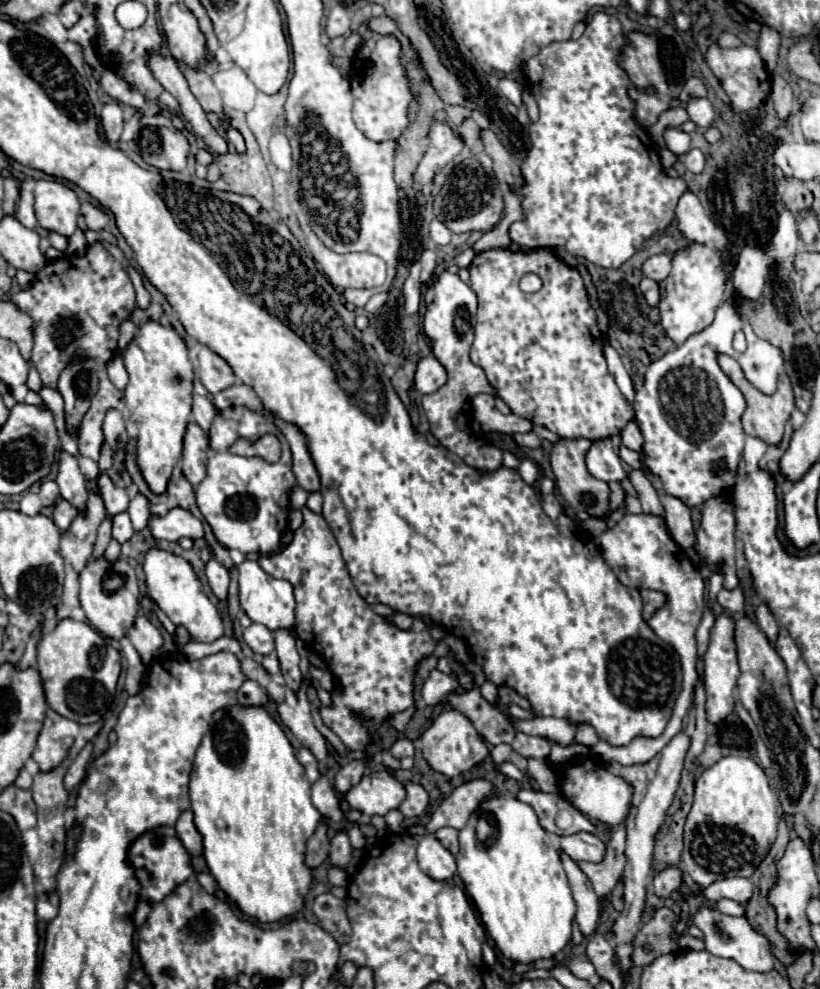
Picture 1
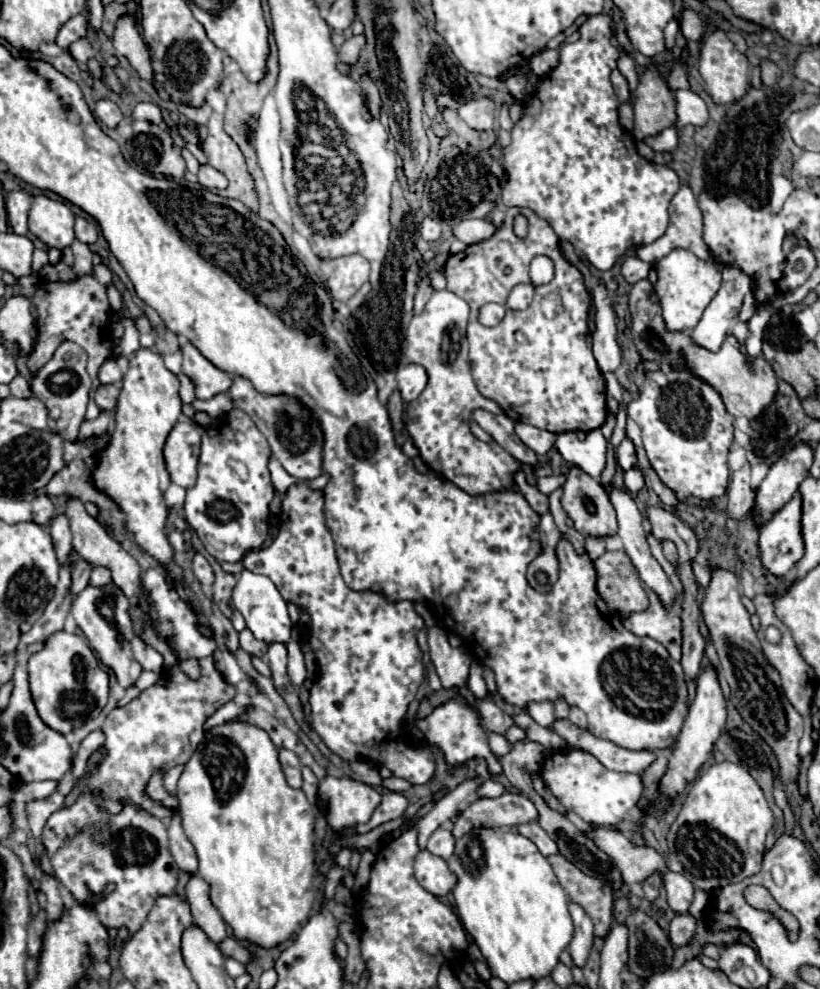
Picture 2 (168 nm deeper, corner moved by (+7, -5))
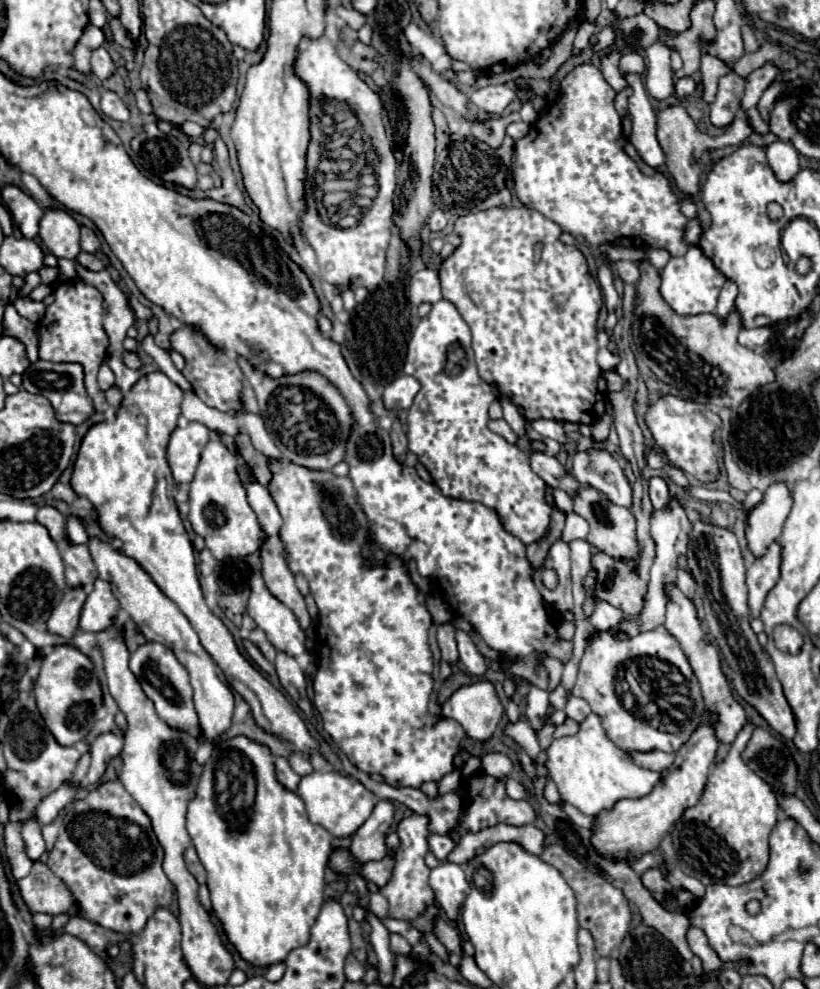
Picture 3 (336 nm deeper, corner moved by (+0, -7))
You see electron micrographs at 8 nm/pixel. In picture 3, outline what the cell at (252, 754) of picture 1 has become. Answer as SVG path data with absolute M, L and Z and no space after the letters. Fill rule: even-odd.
M234 736L230 740L218 740L214 742L214 752L212 752L212 758L204 764L204 770L200 774L200 782L198 782L198 788L196 788L196 796L190 800L190 806L188 806L188 834L192 838L192 844L198 852L198 858L200 862L204 864L206 868L206 884L208 884L208 890L210 890L210 898L212 898L212 908L214 908L214 914L218 916L218 920L222 922L230 942L236 946L236 950L242 954L244 960L252 962L254 966L272 966L272 964L278 964L282 962L288 952L292 948L298 948L300 944L306 944L308 942L308 936L310 936L310 926L314 924L318 912L320 912L320 906L324 902L324 870L328 866L328 860L330 860L330 854L332 854L332 836L320 828L320 826L314 826L308 816L306 816L306 810L304 810L304 802L302 798L284 788L278 778L276 778L276 766L274 766L274 756L270 752L270 748L266 744L260 744L260 742L254 742L252 738L248 736ZM218 782L226 782L222 784L224 788L220 788ZM224 790L228 790L228 796L224 798ZM222 796L222 798L220 798ZM242 816L246 818L246 828L244 826L238 826L238 822L242 820Z

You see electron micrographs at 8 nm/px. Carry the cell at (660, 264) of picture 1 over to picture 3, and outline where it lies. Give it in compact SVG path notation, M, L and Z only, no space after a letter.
M622 260L622 262L614 262L612 268L614 268L614 272L616 272L626 284L636 284L638 278L640 278L640 270L638 270L638 264L636 264L636 262L626 262L626 260Z

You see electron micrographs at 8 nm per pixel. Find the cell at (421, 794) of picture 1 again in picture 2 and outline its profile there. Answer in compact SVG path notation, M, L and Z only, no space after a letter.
M387 790L387 792L383 792L381 804L375 808L371 820L365 822L365 824L357 824L355 826L355 832L357 834L365 834L365 832L377 828L383 822L389 822L393 818L399 818L399 816L403 816L405 808L407 808L407 798L403 794L399 794L399 792Z

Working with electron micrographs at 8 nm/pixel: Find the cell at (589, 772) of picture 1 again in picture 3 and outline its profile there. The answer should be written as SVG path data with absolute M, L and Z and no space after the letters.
M590 714L580 724L576 736L554 740L546 750L546 756L548 776L560 792L560 802L572 804L590 818L596 818L604 810L612 810L618 800L646 796L660 780L658 772L636 768L636 764L632 764L632 760L624 756L624 750L616 748L606 738L600 718L596 714Z

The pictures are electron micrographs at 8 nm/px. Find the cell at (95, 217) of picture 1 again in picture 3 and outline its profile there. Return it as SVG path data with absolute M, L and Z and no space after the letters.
M82 226L82 250L94 254L98 248L100 248L100 238L96 236L96 232L88 226Z

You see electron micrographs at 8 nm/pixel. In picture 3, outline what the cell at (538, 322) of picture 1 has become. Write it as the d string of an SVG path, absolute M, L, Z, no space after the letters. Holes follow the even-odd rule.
M518 206L518 208L490 208L488 212L476 212L472 216L460 216L460 220L456 220L454 224L454 232L460 236L462 244L454 250L452 256L448 256L442 266L440 266L440 284L442 284L442 294L446 300L450 300L452 304L456 304L456 308L462 312L464 320L468 322L470 330L472 330L472 348L476 354L476 366L480 372L480 378L486 380L488 384L496 384L498 392L508 398L526 420L538 420L538 418L546 418L546 420L558 420L558 422L574 422L574 424L594 424L600 418L600 410L606 410L606 402L608 402L608 388L606 388L606 380L604 374L600 370L600 366L596 364L596 352L598 352L597 328L598 312L603 306L603 297L600 284L592 278L592 274L588 272L586 266L586 258L582 256L582 252L576 246L568 246L560 240L560 226L556 222L552 222L550 218L546 218L544 214L530 210L526 206ZM542 242L542 258L536 264L534 262L534 244Z

